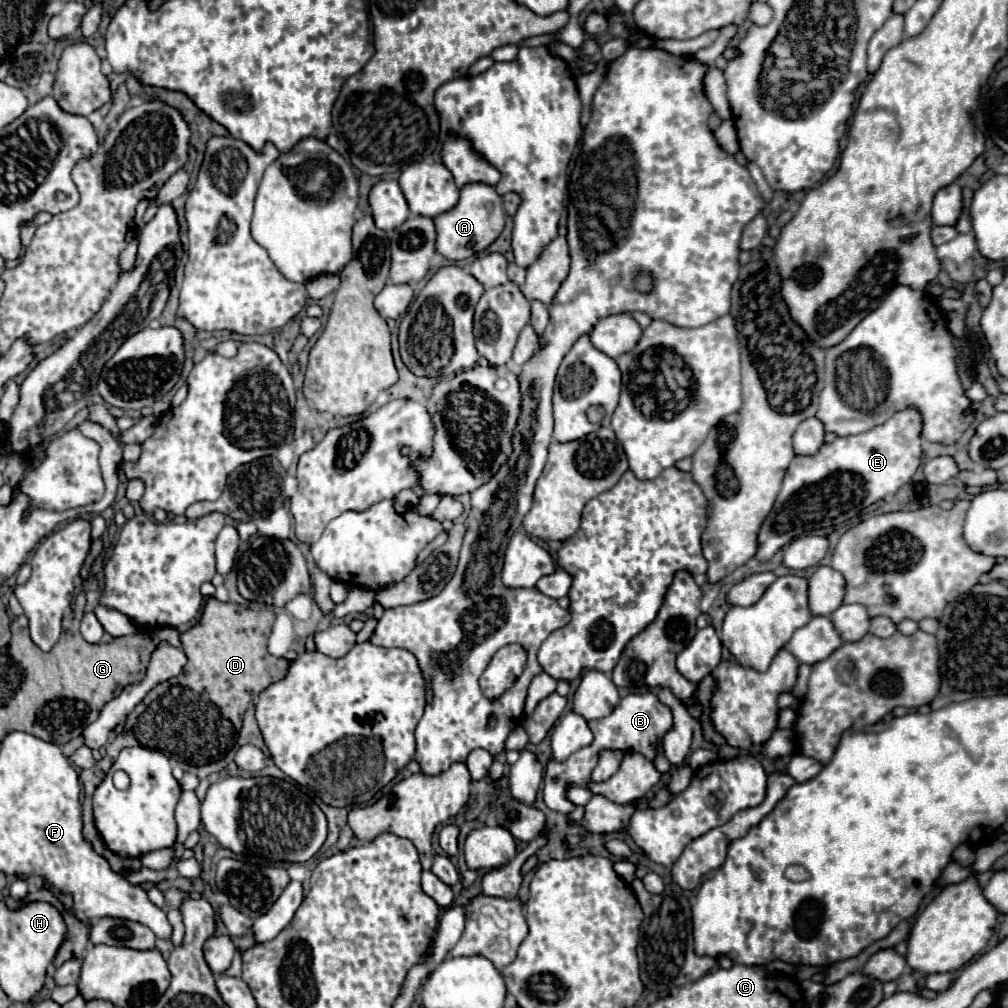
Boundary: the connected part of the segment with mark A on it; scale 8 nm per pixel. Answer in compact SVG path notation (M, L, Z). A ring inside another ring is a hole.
M465 185L459 203L449 211L435 217L437 251L447 259L467 259L485 251L505 227L505 209L501 197L491 185Z

